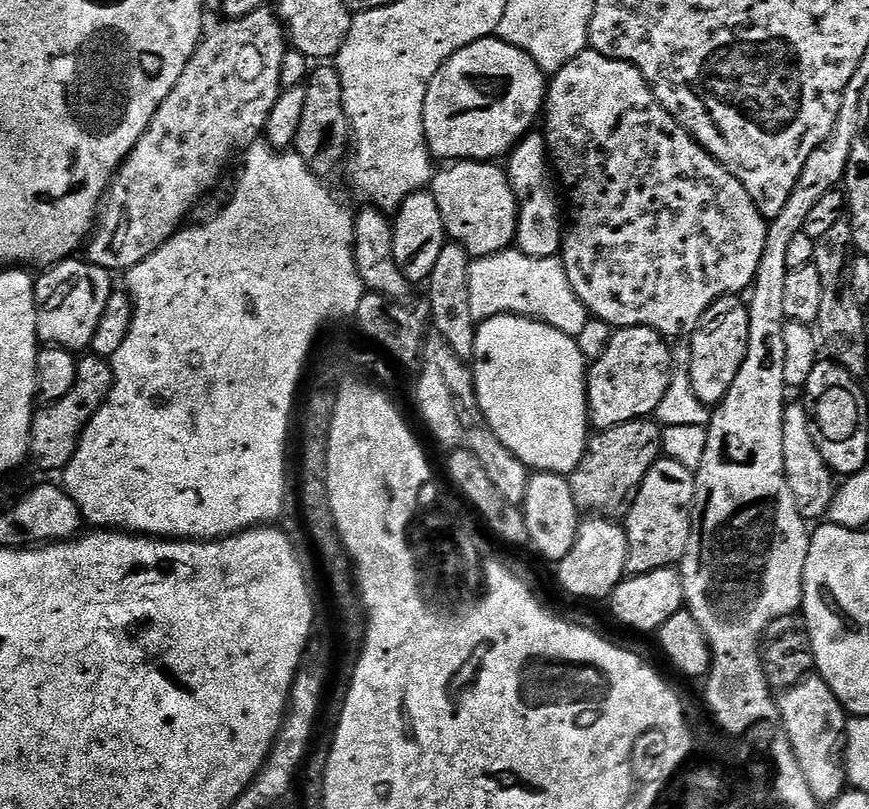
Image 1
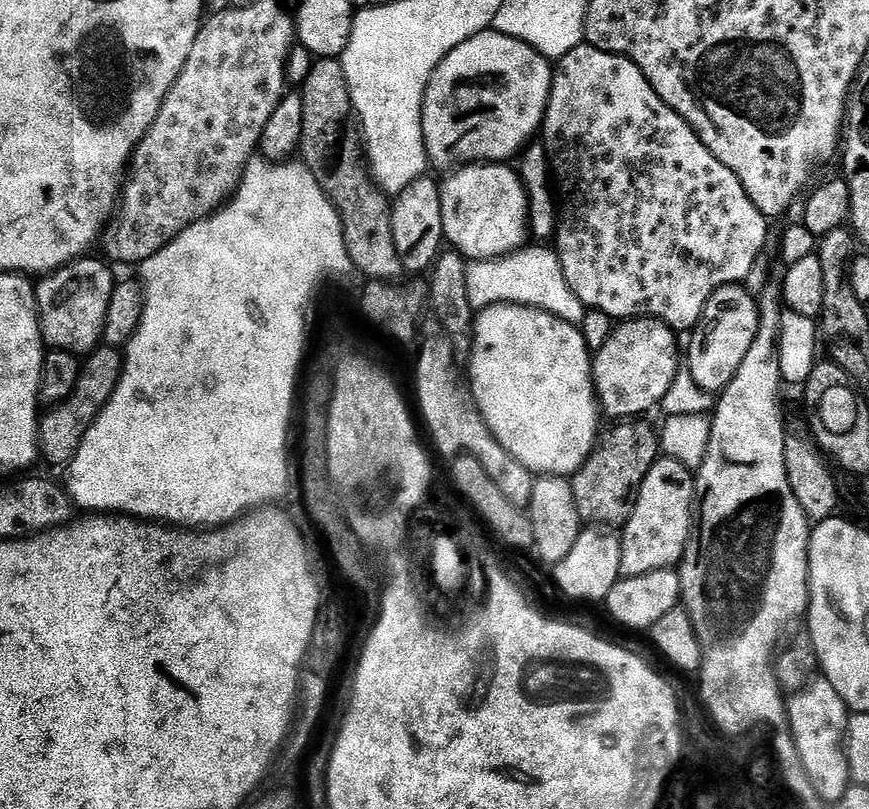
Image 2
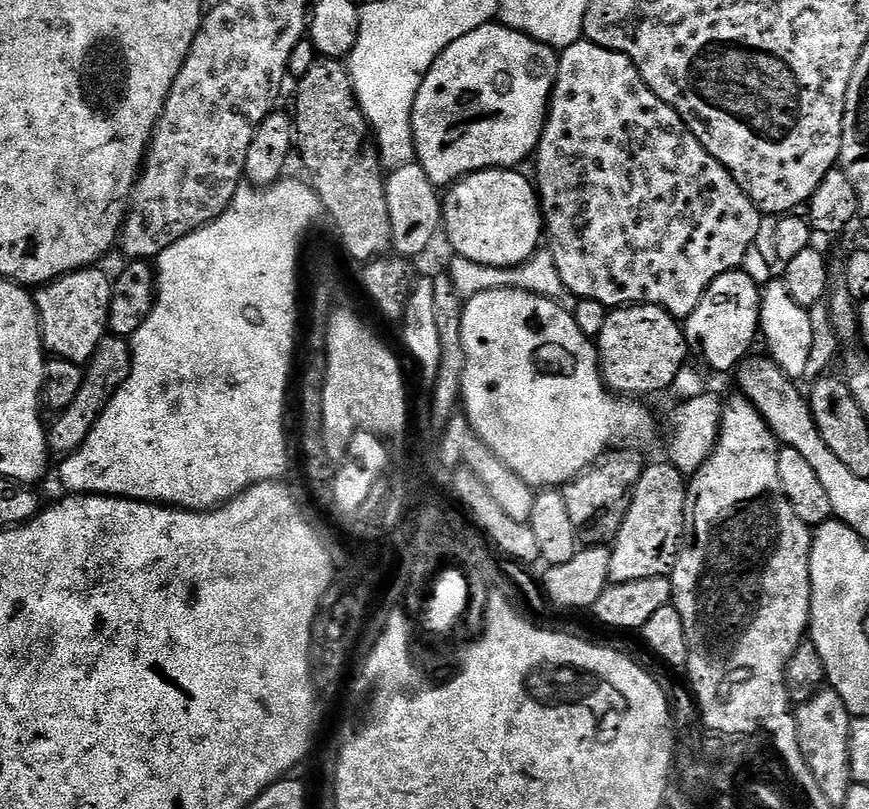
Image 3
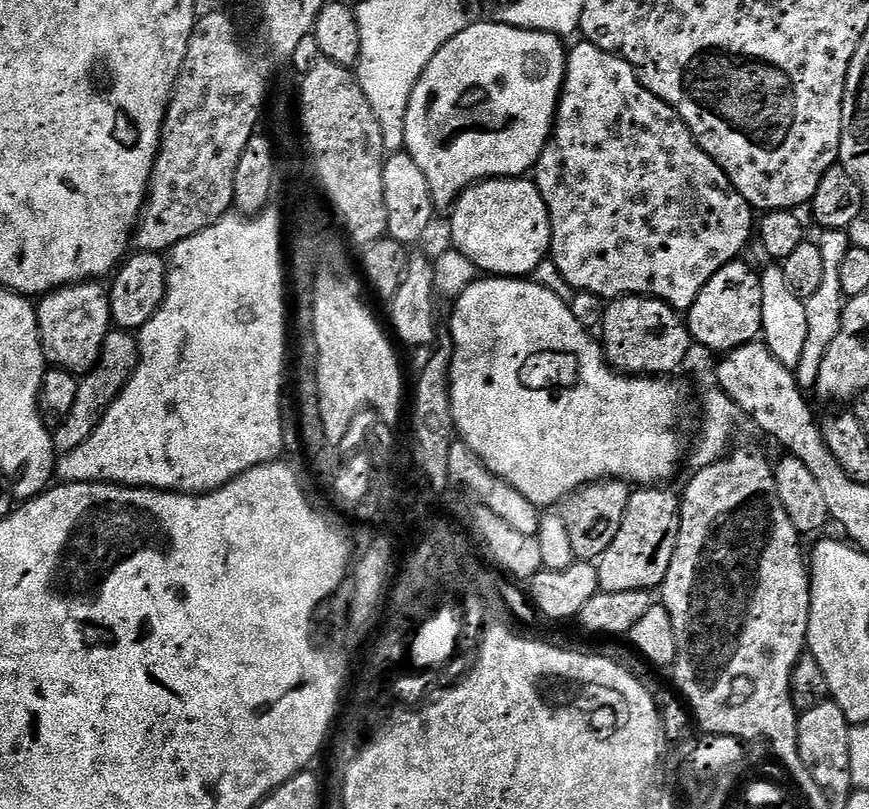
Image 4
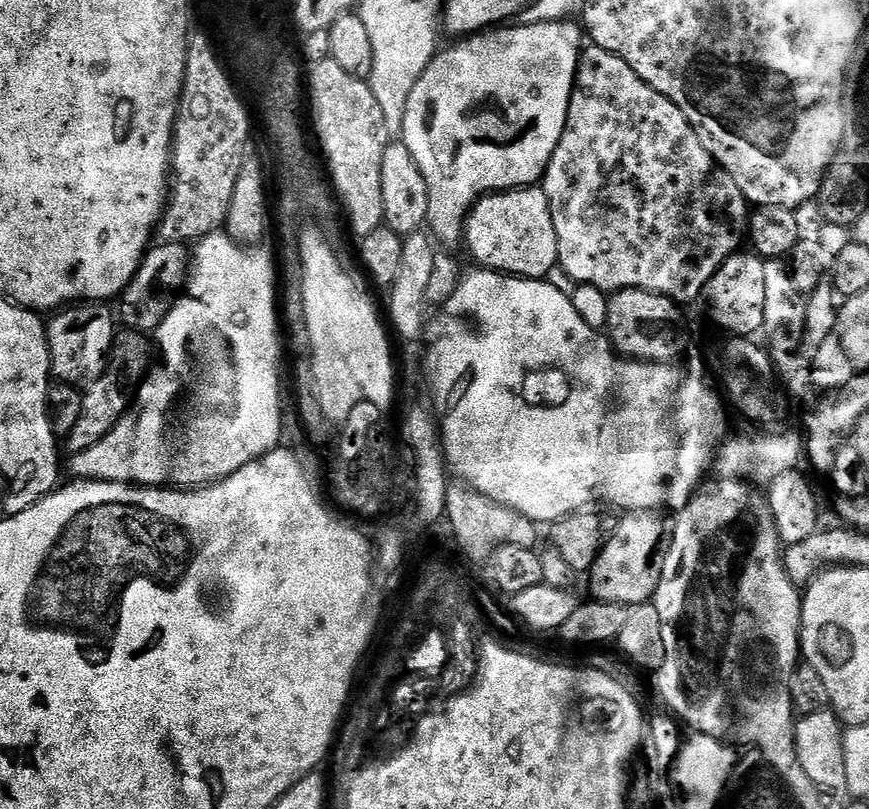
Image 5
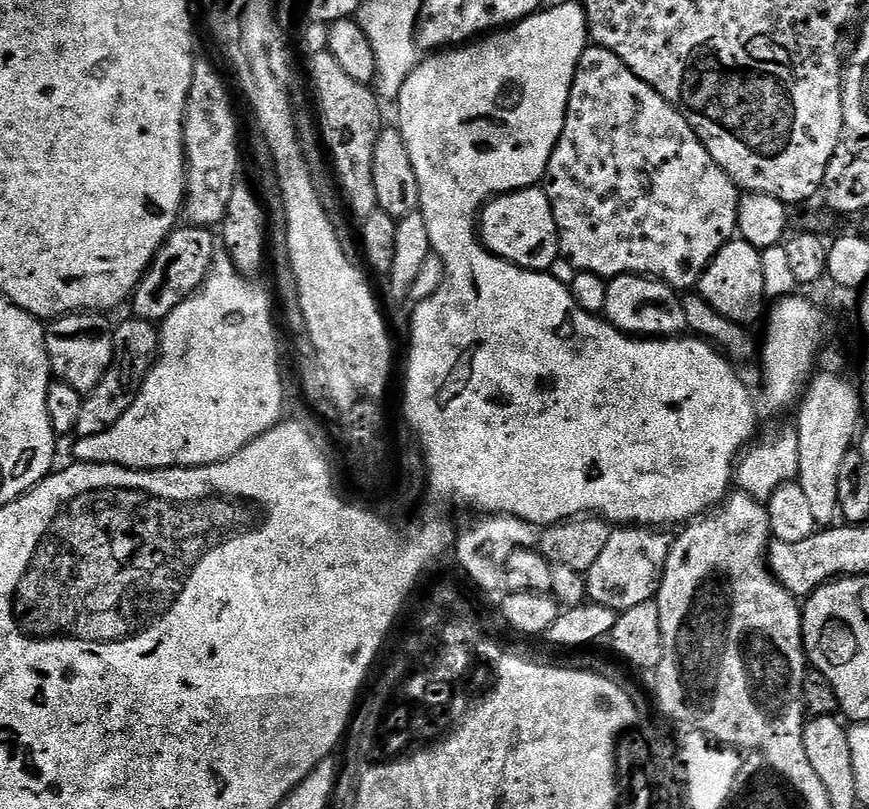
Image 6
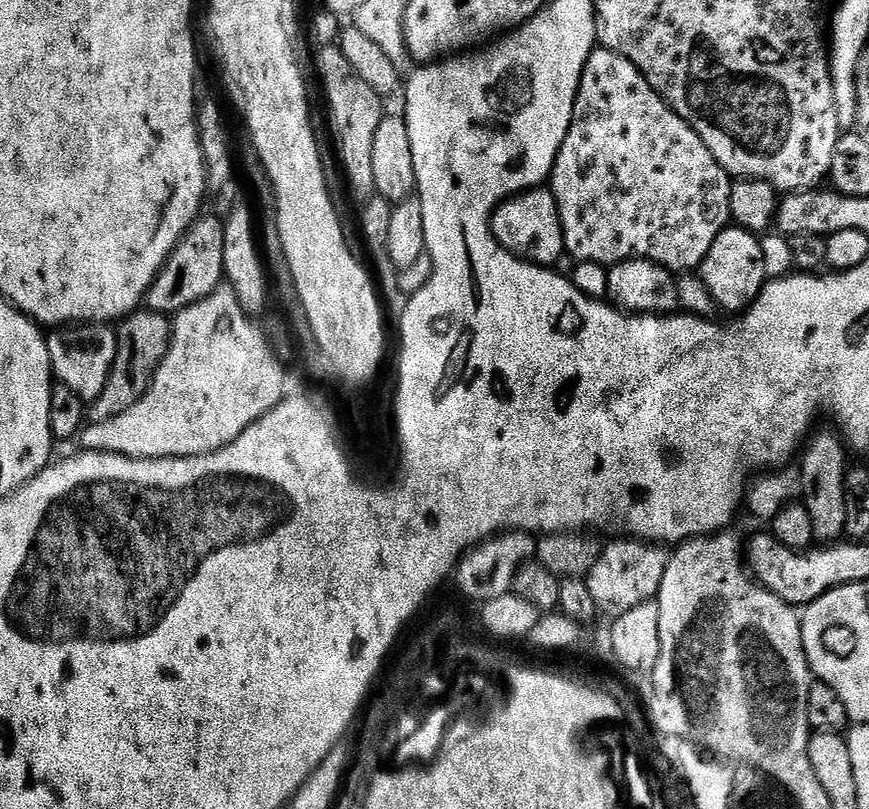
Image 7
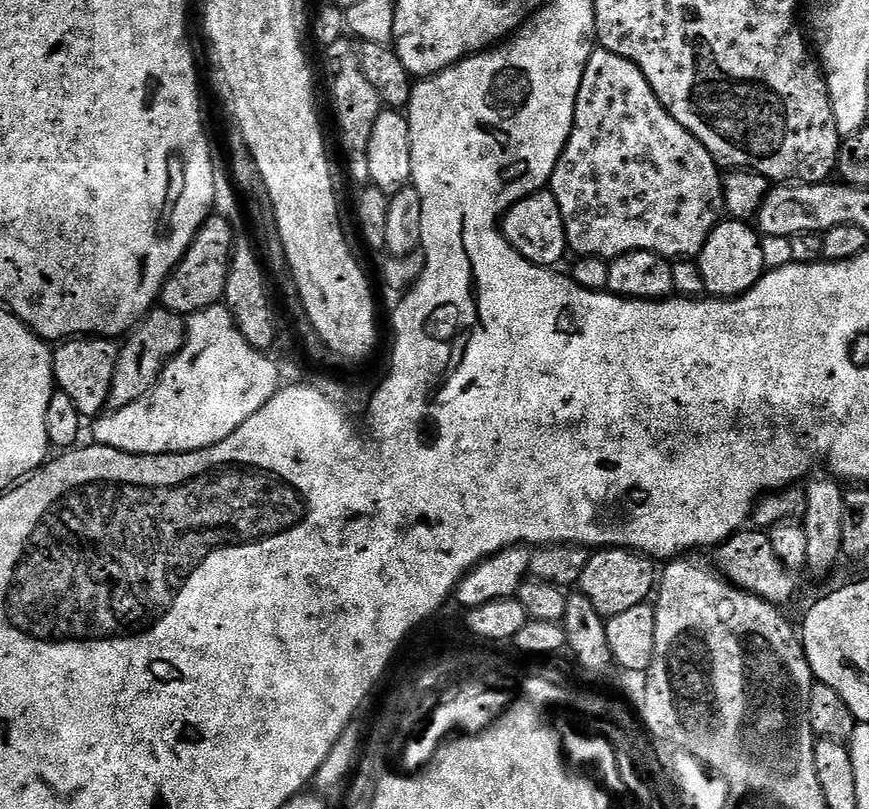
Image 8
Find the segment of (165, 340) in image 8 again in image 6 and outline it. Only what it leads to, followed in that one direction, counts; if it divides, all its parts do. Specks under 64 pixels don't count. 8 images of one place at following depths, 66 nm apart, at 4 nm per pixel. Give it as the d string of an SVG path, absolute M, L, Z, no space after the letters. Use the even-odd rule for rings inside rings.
M127 318L119 325L115 325L112 341L114 342L114 358L110 362L110 370L94 391L87 393L82 406L82 418L78 418L78 426L75 435L100 436L107 433L130 410L136 396L140 393L140 387L146 382L146 378L152 373L156 365L156 357L160 354L160 330L153 321Z

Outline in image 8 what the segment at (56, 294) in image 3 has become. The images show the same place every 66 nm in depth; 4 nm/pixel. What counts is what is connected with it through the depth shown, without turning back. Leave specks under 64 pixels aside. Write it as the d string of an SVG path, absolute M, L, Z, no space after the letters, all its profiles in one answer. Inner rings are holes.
M77 336L55 345L52 354L52 378L55 387L66 393L81 416L91 418L108 408L114 366L120 353L117 341L106 336Z

